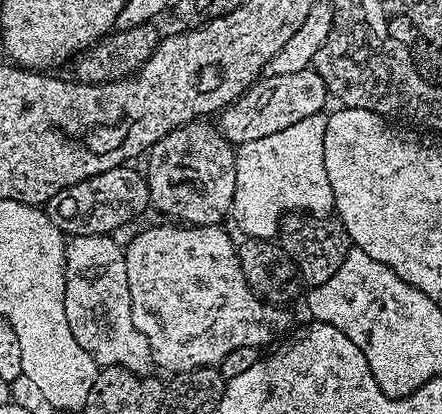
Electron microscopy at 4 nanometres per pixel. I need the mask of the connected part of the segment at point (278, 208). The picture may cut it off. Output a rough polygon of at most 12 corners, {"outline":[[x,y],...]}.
{"outline":[[327,116],[238,145],[230,215],[271,240],[335,211]]}

